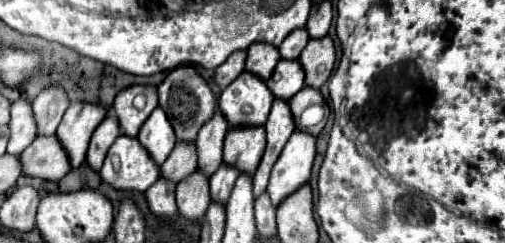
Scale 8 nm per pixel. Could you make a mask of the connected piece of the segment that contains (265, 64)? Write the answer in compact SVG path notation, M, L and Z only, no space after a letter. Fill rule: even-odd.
M251 44L251 48L247 50L245 70L267 82L271 78L271 72L277 62L279 62L279 50L275 46Z

